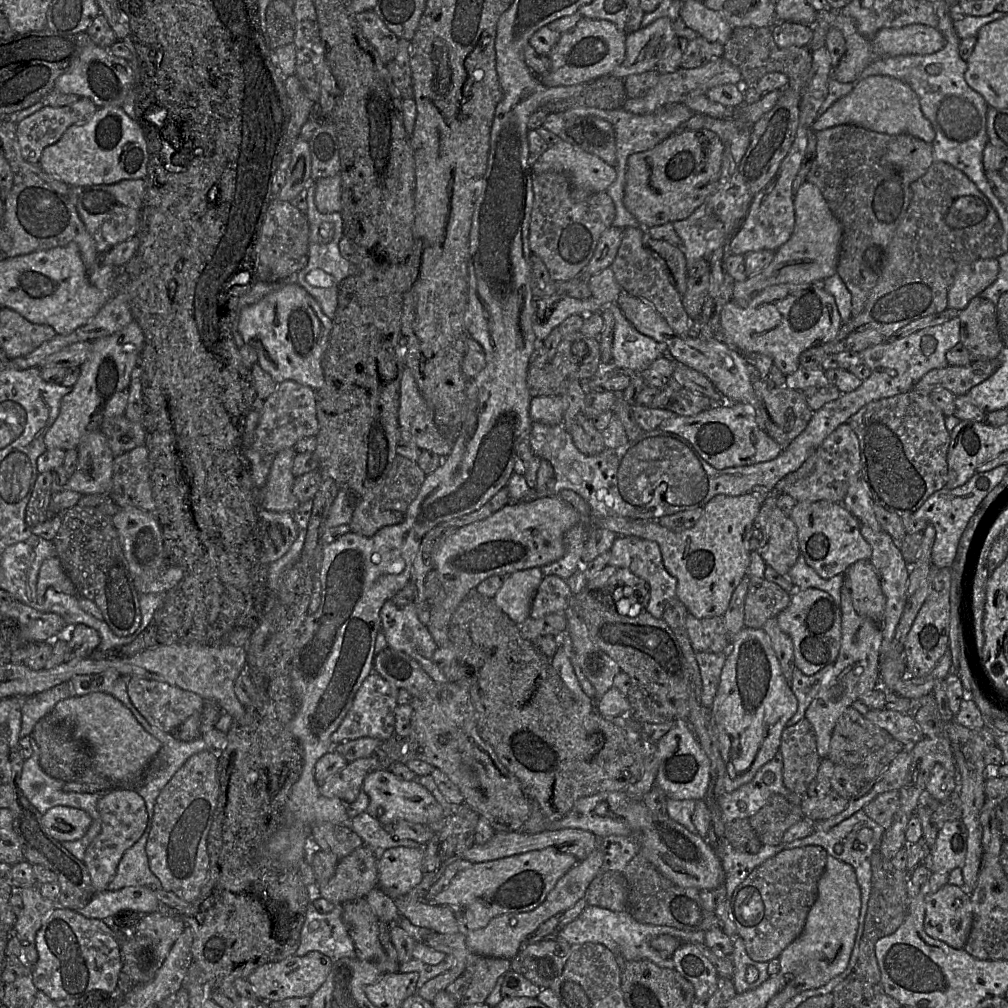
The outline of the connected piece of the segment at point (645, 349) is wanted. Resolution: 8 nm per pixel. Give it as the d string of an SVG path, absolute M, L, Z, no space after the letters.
M616 304L609 305L615 318L612 364L633 372L646 372L654 360L667 355L665 343L640 333Z

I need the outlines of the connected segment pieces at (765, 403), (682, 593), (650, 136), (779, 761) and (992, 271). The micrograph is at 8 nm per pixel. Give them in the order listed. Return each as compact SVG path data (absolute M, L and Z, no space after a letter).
M748 360L747 366L755 394L768 414L767 428L784 450L806 429L813 411L802 391L787 386L770 386L752 361Z
M752 493L738 496L719 494L704 506L703 514L690 529L674 532L656 520L620 516L594 518L594 527L613 531L617 536L637 536L658 543L667 571L677 579L677 598L696 618L723 616L732 594L746 576L750 565L749 540L761 500Z
M684 103L673 104L666 106L655 113L648 115L637 115L625 111L620 108L617 110L601 110L591 107L576 107L562 113L564 119L570 120L577 117L593 116L609 122L615 133L616 143L616 165L617 173L616 180L612 183L606 193L612 199L616 215L612 223L613 227L625 229L629 227L642 228L639 222L626 210L623 204L624 188L625 188L625 174L627 169L627 160L631 154L644 152L652 149L667 137L675 134L678 127L684 122L692 118L696 113L688 108Z
M780 749L764 764L753 779L733 792L725 792L718 800L724 824L736 819L750 818L756 814L773 794L783 796L788 802L800 805L803 796L788 790L783 783L783 759Z
M996 258L979 259L960 268L948 291L948 308L961 311L967 304L997 279Z

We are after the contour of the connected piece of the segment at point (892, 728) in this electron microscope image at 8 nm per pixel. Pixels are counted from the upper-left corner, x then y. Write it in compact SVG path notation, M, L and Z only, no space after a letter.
M869 710L864 717L905 746L914 745L924 738L923 733L913 718L912 713L901 713L894 710Z

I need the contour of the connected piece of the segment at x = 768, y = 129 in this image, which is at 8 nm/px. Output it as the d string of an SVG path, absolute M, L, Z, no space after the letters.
M791 87L782 89L776 105L753 126L750 145L741 160L739 172L749 187L752 198L776 175L782 161L789 153L799 126L802 96Z

